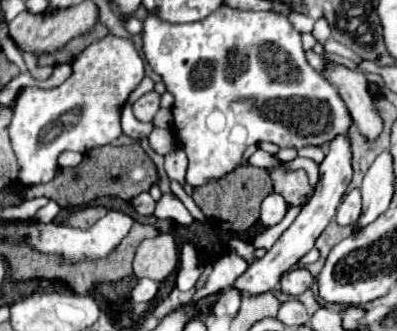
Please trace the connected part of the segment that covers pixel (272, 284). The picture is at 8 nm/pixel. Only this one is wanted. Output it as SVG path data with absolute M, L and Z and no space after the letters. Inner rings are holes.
M340 135L340 139L334 139L328 145L326 159L320 165L320 181L316 185L312 199L302 207L296 221L284 231L284 235L276 241L276 245L262 259L256 259L242 277L236 279L236 287L240 287L240 291L244 291L248 295L262 295L262 293L268 293L272 289L278 289L280 275L284 275L288 269L292 269L292 263L296 263L304 253L308 253L308 247L312 247L316 237L324 231L326 221L334 219L334 211L346 193L348 179L352 175L350 171L352 171L350 139L344 139L344 135Z

